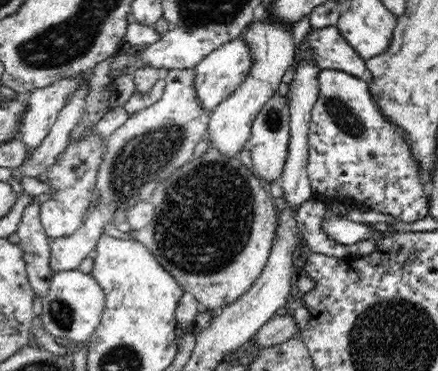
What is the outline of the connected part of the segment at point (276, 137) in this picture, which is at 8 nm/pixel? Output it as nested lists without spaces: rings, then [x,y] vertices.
[[[276,92],[256,114],[256,119],[251,127],[251,136],[245,143],[250,149],[252,157],[252,174],[259,179],[267,179],[268,182],[280,184],[282,167],[286,161],[286,153],[288,153],[288,143],[290,141],[289,134],[289,109],[286,97],[280,97]]]

